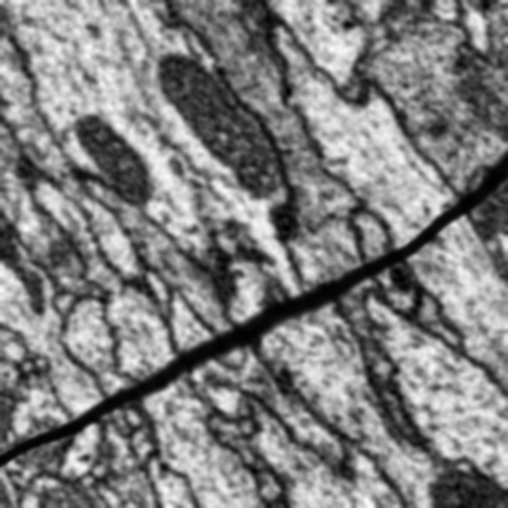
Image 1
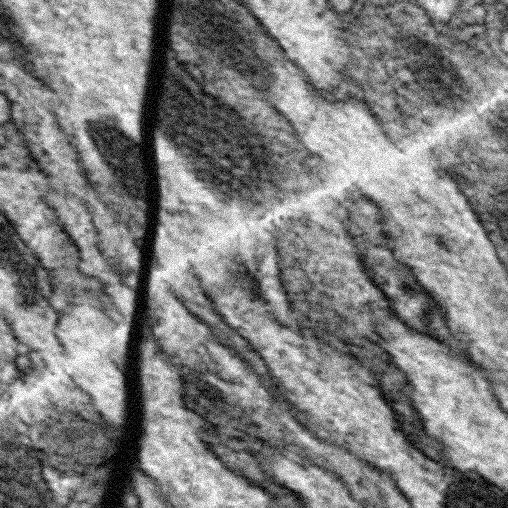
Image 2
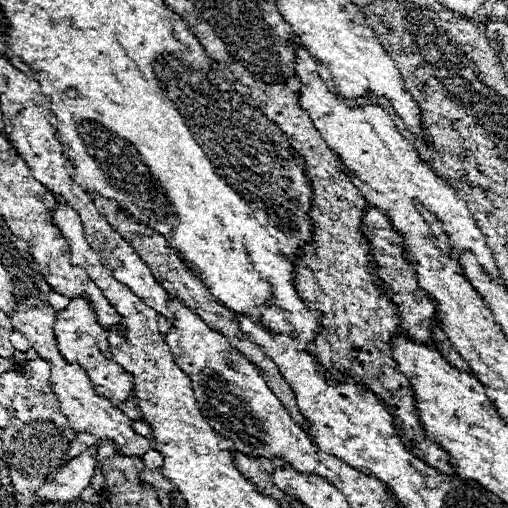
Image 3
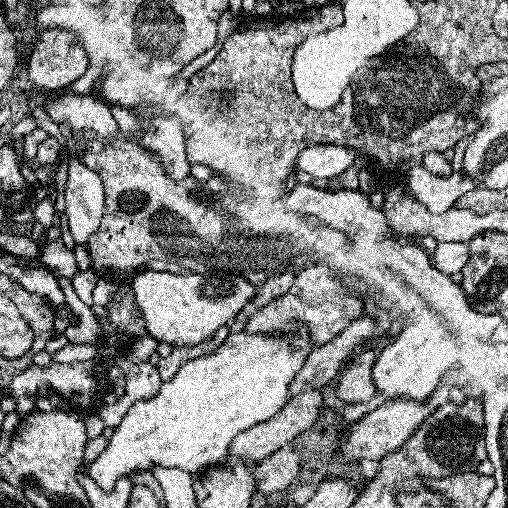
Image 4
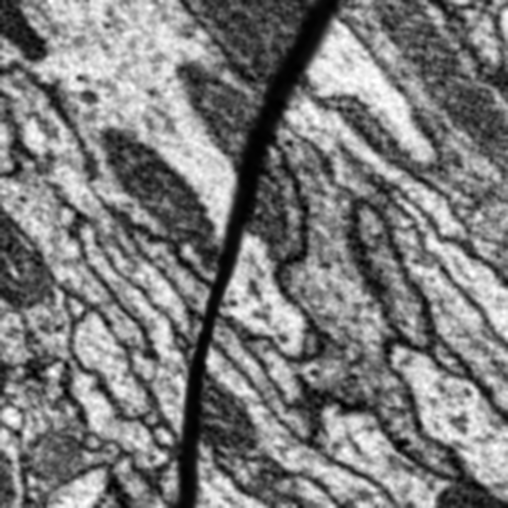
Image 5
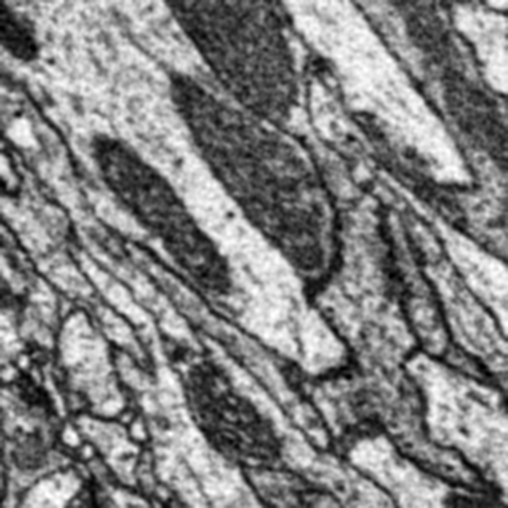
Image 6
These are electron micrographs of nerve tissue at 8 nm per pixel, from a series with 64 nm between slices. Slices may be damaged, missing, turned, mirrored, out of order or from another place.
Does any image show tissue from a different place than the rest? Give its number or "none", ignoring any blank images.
4

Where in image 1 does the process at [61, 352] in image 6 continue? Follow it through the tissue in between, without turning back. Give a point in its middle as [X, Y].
[91, 341]

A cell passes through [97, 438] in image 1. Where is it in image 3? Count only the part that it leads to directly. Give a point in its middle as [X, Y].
[69, 485]

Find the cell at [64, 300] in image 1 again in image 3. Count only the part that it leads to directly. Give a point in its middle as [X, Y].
[59, 301]

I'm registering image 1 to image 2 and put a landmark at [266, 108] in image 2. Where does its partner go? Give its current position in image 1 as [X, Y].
[294, 114]

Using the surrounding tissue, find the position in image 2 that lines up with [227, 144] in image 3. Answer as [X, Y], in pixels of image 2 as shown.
[203, 147]

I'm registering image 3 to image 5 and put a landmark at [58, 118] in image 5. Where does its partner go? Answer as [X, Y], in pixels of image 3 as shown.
[42, 114]

